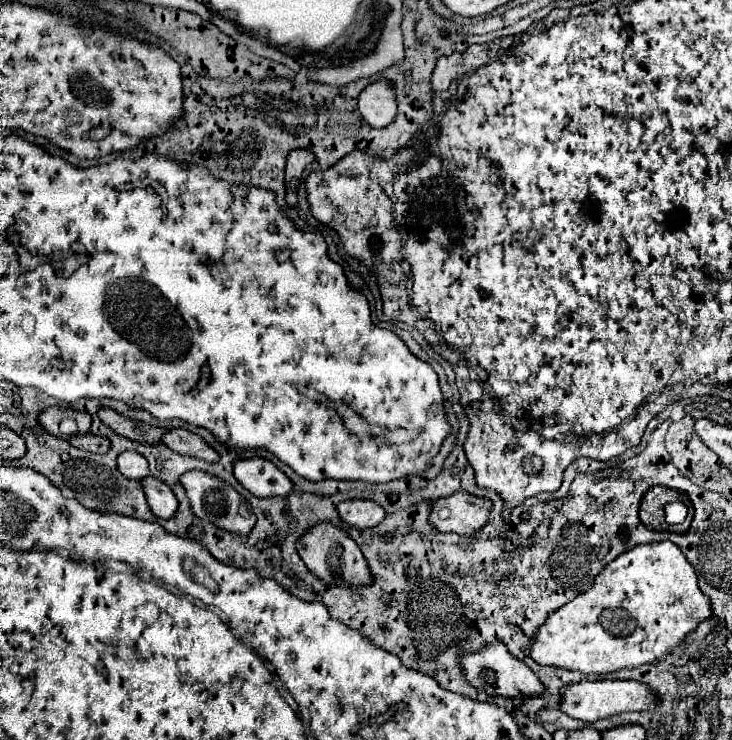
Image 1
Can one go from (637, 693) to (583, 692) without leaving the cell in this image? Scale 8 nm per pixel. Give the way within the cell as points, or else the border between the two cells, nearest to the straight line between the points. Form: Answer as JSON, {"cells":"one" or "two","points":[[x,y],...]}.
{"cells":"one","points":[[609,688]]}

